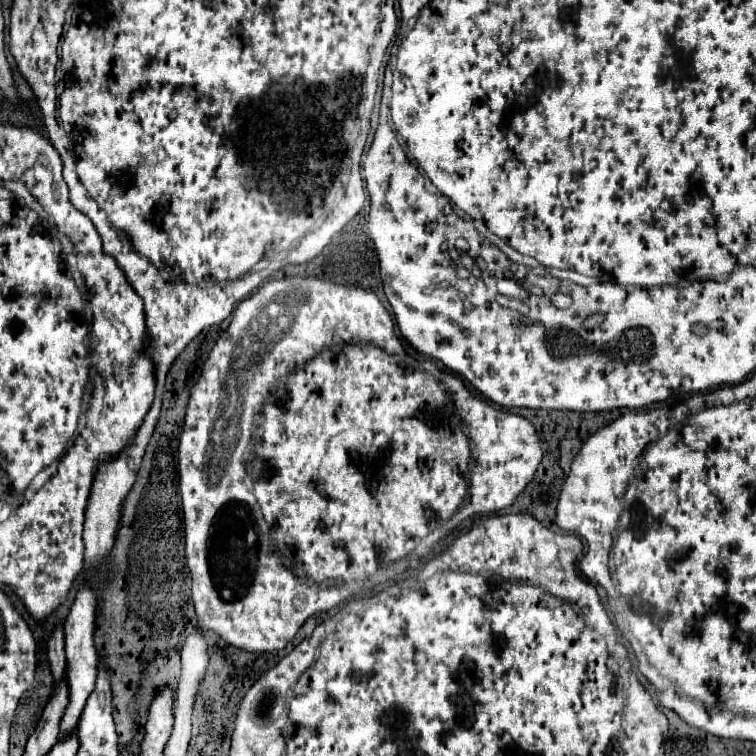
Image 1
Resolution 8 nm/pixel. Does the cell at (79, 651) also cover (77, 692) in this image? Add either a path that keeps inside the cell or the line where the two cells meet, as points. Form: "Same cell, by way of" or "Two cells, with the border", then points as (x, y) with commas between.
Same cell, by way of (82, 672)

